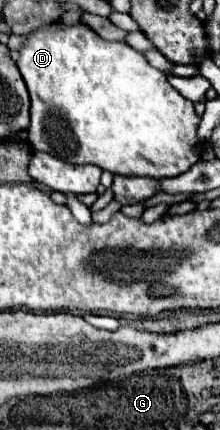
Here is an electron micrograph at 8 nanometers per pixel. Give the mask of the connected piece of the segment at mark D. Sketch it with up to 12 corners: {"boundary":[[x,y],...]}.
{"boundary":[[85,23],[19,49],[29,145],[177,177],[199,117],[167,75]]}

